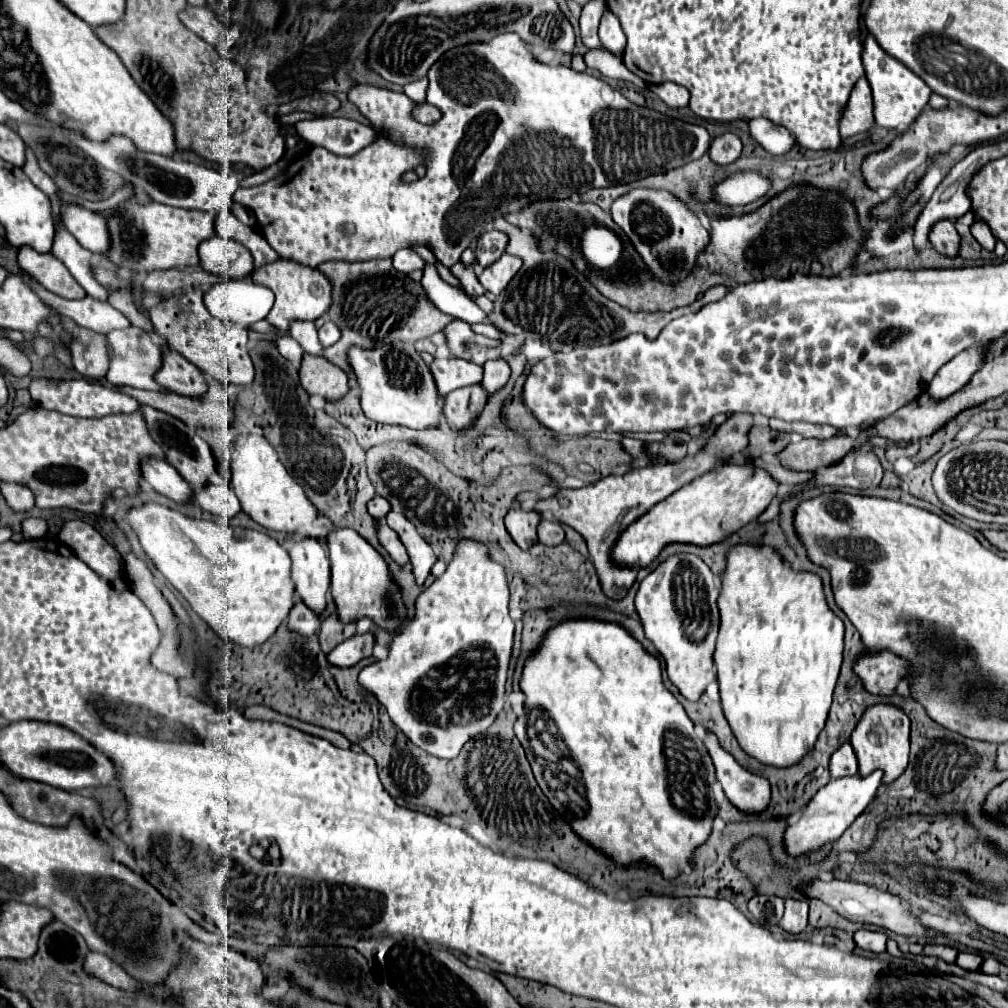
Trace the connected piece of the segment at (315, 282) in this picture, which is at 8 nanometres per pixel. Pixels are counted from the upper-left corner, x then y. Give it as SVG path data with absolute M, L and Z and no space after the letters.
M279 256L275 262L269 262L265 266L257 266L251 272L251 280L255 284L267 286L275 294L275 304L267 316L267 320L281 330L281 334L289 334L289 322L291 320L317 320L323 316L331 304L331 284L329 280L317 272L315 268L309 268L305 264L299 264L295 260Z

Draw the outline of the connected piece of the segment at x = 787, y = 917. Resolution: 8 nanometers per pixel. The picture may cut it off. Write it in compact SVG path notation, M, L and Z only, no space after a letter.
M789 898L785 900L785 914L779 922L779 926L785 930L785 932L791 932L791 934L799 934L807 928L807 900L803 898Z

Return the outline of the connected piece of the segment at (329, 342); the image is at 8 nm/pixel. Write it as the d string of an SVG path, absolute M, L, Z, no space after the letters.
M325 322L317 332L319 332L319 344L323 348L333 346L341 338L341 332L339 332L339 328L333 322Z

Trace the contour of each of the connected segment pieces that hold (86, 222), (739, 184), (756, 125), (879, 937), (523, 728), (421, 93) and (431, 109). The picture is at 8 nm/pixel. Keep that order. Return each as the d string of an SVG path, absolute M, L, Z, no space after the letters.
M69 204L63 208L63 222L77 242L93 254L105 254L111 248L111 234L103 218L91 210Z
M739 170L727 180L723 180L715 194L723 204L747 204L769 190L769 182L753 170Z
M755 118L749 122L751 136L771 154L781 156L785 154L795 140L791 140L791 134L785 128L779 128L777 124L771 124L767 118Z
M857 930L853 936L855 944L863 950L871 950L871 952L885 952L885 944L887 944L887 936L883 932L873 932L873 930Z
M527 715L519 717L514 724L514 732L515 736L519 738L521 746L523 746L523 748L526 751L528 751L526 756L531 756L531 750L529 750L530 739L527 733L527 721L528 721Z
M427 78L413 80L413 84L405 84L405 86L403 86L403 92L405 92L411 100L415 100L415 102L423 102L423 100L425 100L425 94L427 94Z
M417 104L413 108L413 118L421 124L435 124L439 120L439 116L443 116L441 110L431 104Z

